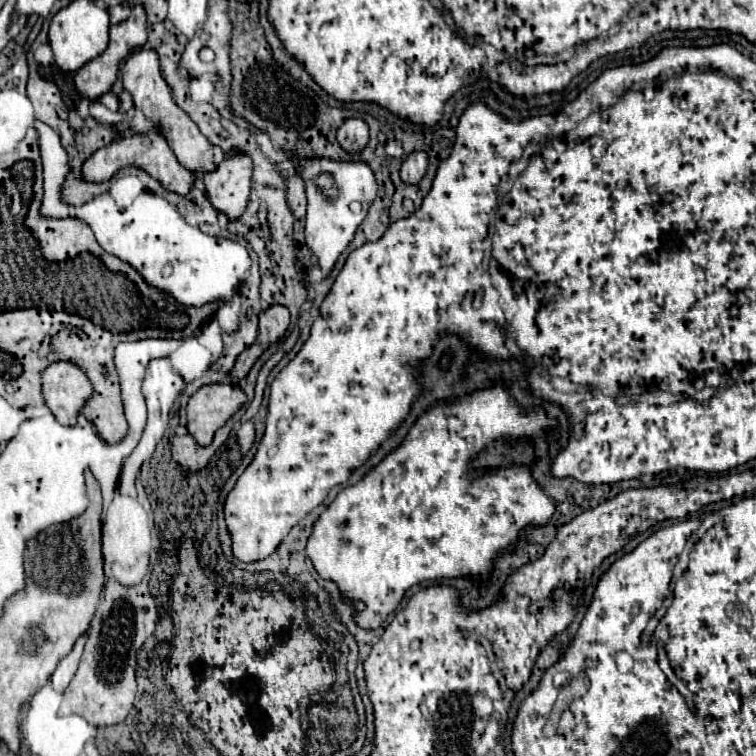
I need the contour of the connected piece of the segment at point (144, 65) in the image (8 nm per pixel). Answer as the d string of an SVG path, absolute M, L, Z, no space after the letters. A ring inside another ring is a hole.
M137 49L131 53L131 57L125 61L123 69L121 69L121 77L123 77L123 87L131 93L135 109L143 111L143 115L155 125L155 129L167 139L171 141L169 147L173 149L175 157L179 159L179 163L197 173L209 173L215 169L213 163L213 145L201 135L201 131L197 129L197 125L191 121L191 117L179 109L171 97L171 89L165 83L165 79L161 77L161 69L159 69L159 57L155 51L151 49Z

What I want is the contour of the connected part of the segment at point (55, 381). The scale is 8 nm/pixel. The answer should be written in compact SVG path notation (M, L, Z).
M57 361L43 373L43 395L61 425L75 425L81 407L91 395L91 383L77 365Z

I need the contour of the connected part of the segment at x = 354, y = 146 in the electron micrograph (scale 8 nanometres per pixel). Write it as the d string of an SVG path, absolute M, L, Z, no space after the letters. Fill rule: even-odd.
M347 119L337 129L337 141L347 153L361 153L369 141L369 127L363 119Z

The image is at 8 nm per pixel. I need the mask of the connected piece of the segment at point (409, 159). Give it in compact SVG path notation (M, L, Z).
M413 151L405 157L401 167L401 181L407 185L417 185L427 169L427 153L425 151Z

